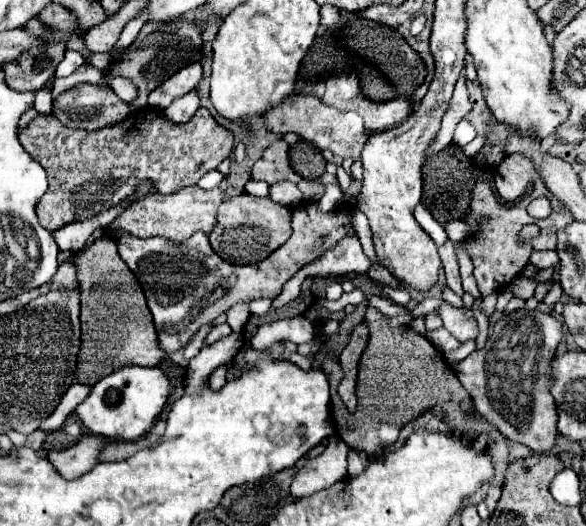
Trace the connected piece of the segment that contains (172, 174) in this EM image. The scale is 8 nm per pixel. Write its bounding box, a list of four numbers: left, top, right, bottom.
[19,108,233,232]

